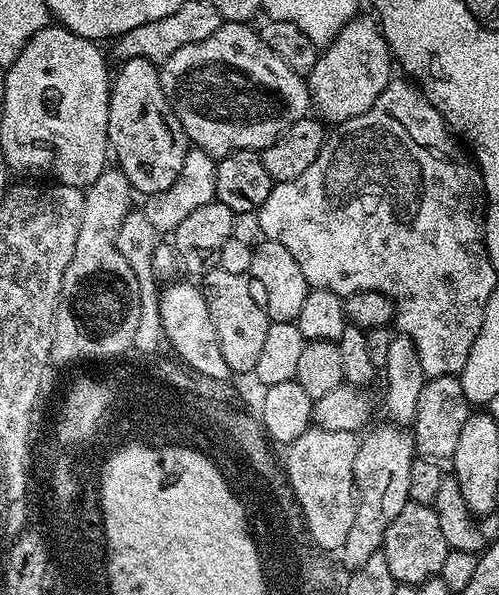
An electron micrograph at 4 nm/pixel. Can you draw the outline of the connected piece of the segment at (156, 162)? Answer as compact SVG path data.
M136 57L121 61L119 67L121 70L118 73L116 70L111 81L107 115L107 135L116 168L127 175L131 187L138 194L162 193L179 179L191 142L163 91L158 66Z

